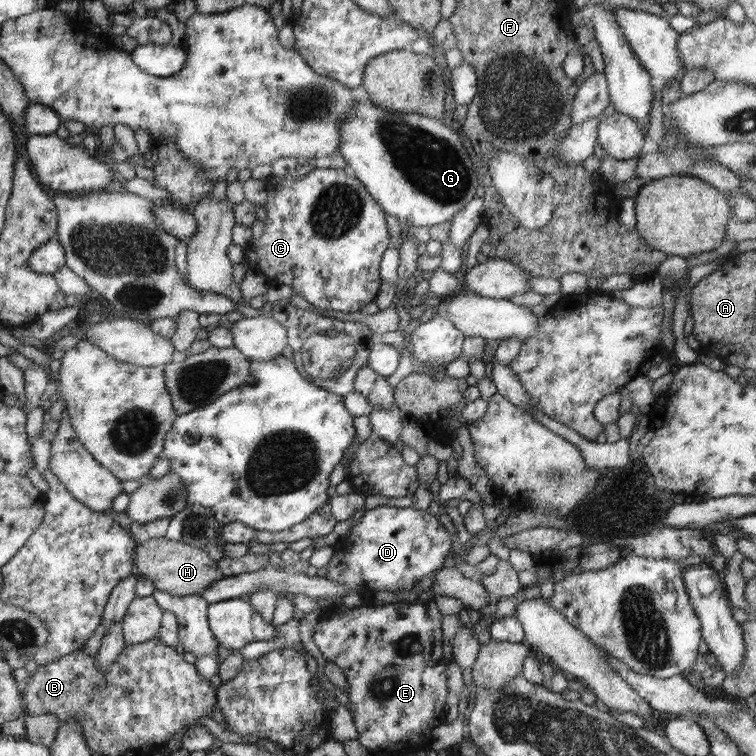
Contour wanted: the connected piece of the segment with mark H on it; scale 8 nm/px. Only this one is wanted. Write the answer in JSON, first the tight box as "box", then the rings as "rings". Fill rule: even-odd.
{"box":[133,537,224,597],"rings":[[[163,537],[150,538],[148,542],[137,544],[133,566],[135,574],[151,580],[158,590],[184,597],[200,595],[213,582],[224,577],[222,571],[218,570],[217,562],[205,550]]]}

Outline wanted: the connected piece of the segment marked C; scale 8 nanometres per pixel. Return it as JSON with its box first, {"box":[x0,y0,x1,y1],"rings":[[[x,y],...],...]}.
{"box":[244,168,391,312],"rings":[[[316,168],[313,172],[305,174],[300,178],[290,178],[286,176],[277,179],[278,186],[267,192],[267,201],[265,202],[266,216],[263,222],[263,233],[259,239],[251,241],[245,248],[244,254],[246,262],[262,274],[265,274],[273,284],[279,284],[292,287],[294,294],[302,296],[318,308],[318,310],[338,310],[338,312],[354,312],[360,310],[364,304],[370,304],[378,296],[380,288],[380,262],[382,254],[391,244],[388,240],[388,230],[386,230],[386,214],[384,208],[373,198],[373,195],[366,190],[366,187],[355,176],[349,174],[344,169],[335,168]]]}

